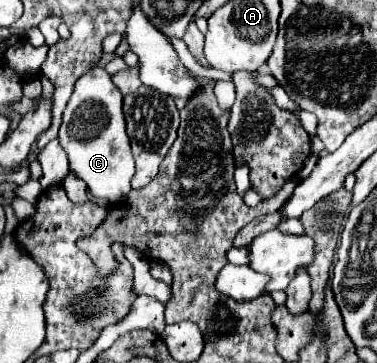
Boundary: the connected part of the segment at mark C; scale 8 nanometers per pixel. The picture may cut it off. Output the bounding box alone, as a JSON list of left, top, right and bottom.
[58,66,136,204]

